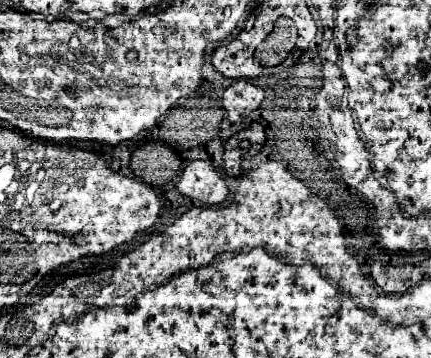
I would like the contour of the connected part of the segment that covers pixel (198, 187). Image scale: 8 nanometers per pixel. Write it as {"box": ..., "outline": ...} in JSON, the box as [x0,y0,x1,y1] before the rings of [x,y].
{"box":[177,160,227,204],"outline":[[[193,160],[177,182],[177,192],[203,204],[221,204],[227,198],[227,184],[205,160]]]}

